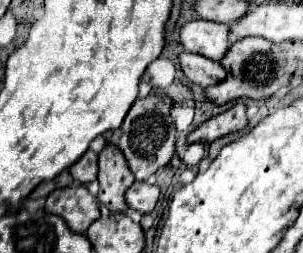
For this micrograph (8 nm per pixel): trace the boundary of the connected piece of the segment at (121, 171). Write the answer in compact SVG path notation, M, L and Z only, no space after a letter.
M105 144L99 154L99 202L111 212L125 212L125 192L133 184L133 174L125 156L113 144Z

